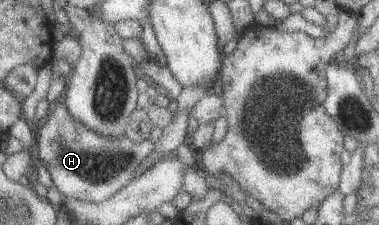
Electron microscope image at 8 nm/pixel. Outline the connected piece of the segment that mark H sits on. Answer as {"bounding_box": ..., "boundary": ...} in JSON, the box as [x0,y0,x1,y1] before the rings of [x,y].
{"bounding_box":[34,93,154,203],"boundary":[[[63,93],[54,104],[50,104],[46,116],[37,127],[37,136],[34,139],[37,146],[36,163],[47,169],[52,186],[59,191],[63,199],[70,197],[85,203],[101,203],[135,178],[138,165],[151,153],[154,144],[148,139],[134,142],[123,136],[107,137],[87,129],[67,113],[62,97]]]}

